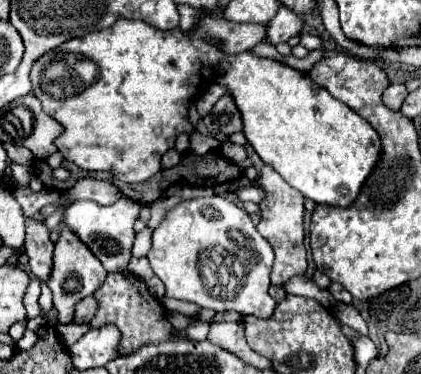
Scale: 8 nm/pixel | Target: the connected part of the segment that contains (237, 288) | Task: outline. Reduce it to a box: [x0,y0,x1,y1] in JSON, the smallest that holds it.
[147,195,275,317]

